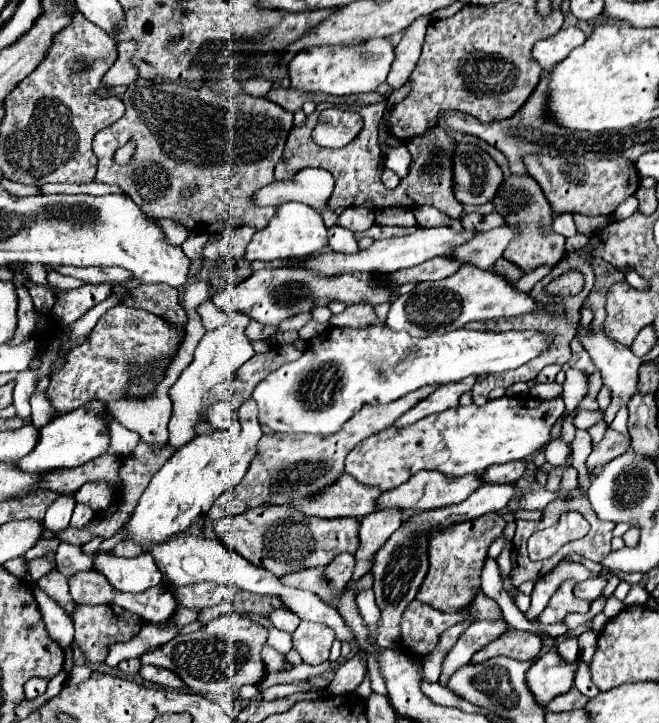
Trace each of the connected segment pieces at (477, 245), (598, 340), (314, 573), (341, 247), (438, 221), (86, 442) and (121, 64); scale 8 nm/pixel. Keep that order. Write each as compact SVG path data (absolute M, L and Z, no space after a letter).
M504 224L490 232L476 234L472 240L468 240L468 244L460 244L460 248L454 248L450 256L454 260L490 270L512 238L514 238L514 226Z
M578 324L578 326L576 326L576 336L580 338L584 350L590 352L590 358L592 358L594 366L600 370L604 384L612 390L612 404L604 410L604 420L606 420L606 424L610 424L612 418L616 416L618 408L620 408L622 404L628 404L628 400L630 400L632 394L636 392L638 368L640 368L640 364L642 364L642 358L634 356L634 354L630 352L630 348L624 348L622 344L616 344L614 340L606 338L606 336L604 336L604 330L594 334L594 332L592 332L592 324L588 324L588 326Z
M316 568L316 570L304 570L304 572L294 572L294 574L288 574L282 578L282 582L286 586L292 586L292 588L302 588L302 590L310 590L314 594L318 594L326 604L330 606L336 606L342 592L332 592L328 582L324 582L322 578L322 570L324 568Z
M340 228L340 230L330 230L328 232L330 238L330 248L334 252L358 252L358 244L356 244L356 236L354 232Z
M420 206L420 208L414 208L412 212L414 212L418 224L424 226L424 228L432 228L432 226L450 226L450 224L456 222L456 220L448 218L446 214L442 214L440 210L432 208L432 206Z
M100 400L88 402L78 410L72 410L44 428L40 428L36 448L24 456L24 460L16 460L16 468L24 472L50 472L50 470L62 470L62 468L76 468L86 464L92 458L102 456L110 448L110 436L106 430L106 418L110 416Z
M126 42L126 44L122 44L122 50L124 52L120 52L118 62L110 68L110 72L104 74L104 84L108 84L108 88L128 86L128 84L132 84L138 78L138 70L132 68L132 64L128 64L130 62L128 54L132 54L134 44L132 42Z

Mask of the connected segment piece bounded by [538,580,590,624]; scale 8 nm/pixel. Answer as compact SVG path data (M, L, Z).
M568 580L554 592L554 596L550 598L550 602L546 606L546 612L542 612L538 618L542 624L558 624L558 622L564 622L564 618L572 612L586 614L590 610L590 604L586 600L574 598L574 594L572 594L574 584L576 584L574 580Z

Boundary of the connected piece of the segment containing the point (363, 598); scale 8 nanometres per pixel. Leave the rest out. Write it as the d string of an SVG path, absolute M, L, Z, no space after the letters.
M366 588L366 590L360 590L358 596L356 596L356 602L358 602L358 608L360 608L360 614L362 618L366 620L368 624L368 630L370 630L370 638L374 642L374 634L376 634L376 622L380 618L380 610L374 602L374 592L372 588Z

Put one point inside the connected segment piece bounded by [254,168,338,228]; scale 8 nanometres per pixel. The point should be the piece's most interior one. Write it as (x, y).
(313, 186)

